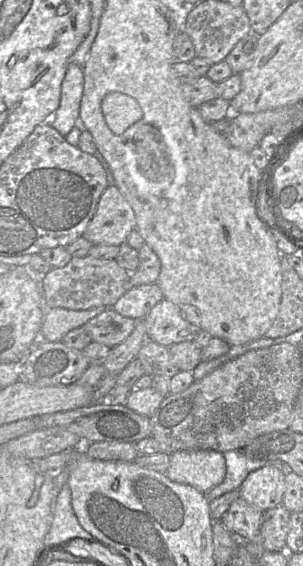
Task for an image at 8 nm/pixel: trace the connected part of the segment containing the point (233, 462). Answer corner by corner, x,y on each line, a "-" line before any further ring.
242,449
223,452
226,464
226,474
222,483
205,493
209,502
225,493
239,489
249,473
275,461
256,460
247,457

